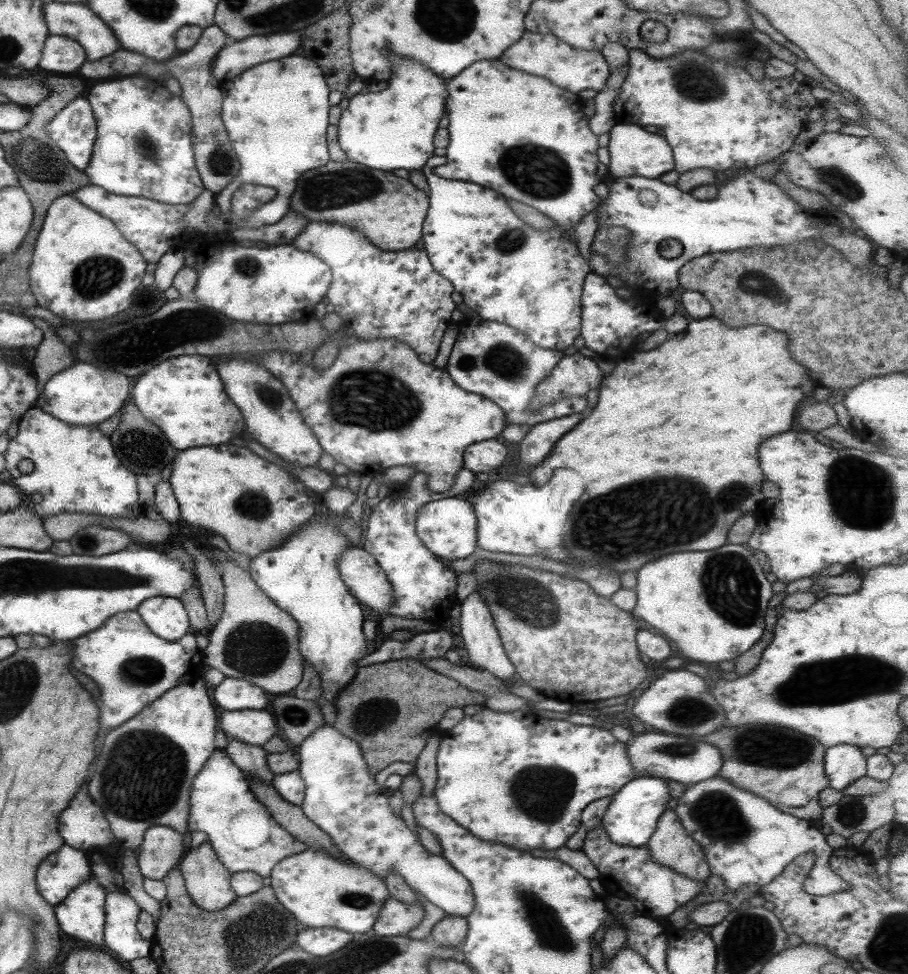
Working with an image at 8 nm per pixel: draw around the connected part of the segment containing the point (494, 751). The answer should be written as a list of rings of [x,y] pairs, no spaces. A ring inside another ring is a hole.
[[[484,707],[480,713],[465,715],[456,726],[441,732],[442,742],[437,754],[438,782],[434,794],[435,798],[438,798],[440,811],[443,814],[448,814],[449,818],[454,818],[459,826],[462,826],[465,830],[470,830],[470,833],[480,840],[500,842],[500,844],[512,846],[516,850],[526,850],[526,852],[530,852],[532,848],[540,848],[540,846],[546,848],[546,850],[556,850],[564,847],[566,841],[577,832],[581,826],[582,812],[590,803],[600,800],[600,798],[612,797],[622,786],[635,779],[637,773],[628,760],[626,743],[618,741],[609,730],[600,730],[600,728],[594,728],[594,726],[576,726],[576,724],[570,724],[570,722],[564,722],[564,720],[552,720],[550,722],[546,718],[540,718],[540,720],[536,718],[536,722],[534,722],[532,714],[528,714],[530,716],[528,718],[522,712],[524,710],[514,711],[512,714],[498,714],[498,712],[492,712],[492,710]]]

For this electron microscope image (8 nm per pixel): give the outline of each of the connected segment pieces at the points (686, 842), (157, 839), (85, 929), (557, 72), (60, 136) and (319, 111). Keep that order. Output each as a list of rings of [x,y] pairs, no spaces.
[[[667,809],[662,814],[646,847],[650,849],[652,862],[658,866],[684,874],[693,881],[704,881],[711,876],[703,846],[686,834],[674,810]]]
[[[152,826],[144,834],[137,853],[138,869],[144,878],[163,880],[186,853],[184,836],[168,826]]]
[[[94,875],[75,886],[59,905],[54,906],[59,928],[74,939],[104,948],[106,895]]]
[[[525,31],[524,36],[509,46],[499,58],[506,66],[514,70],[544,76],[550,82],[564,90],[578,93],[581,90],[601,91],[610,76],[610,67],[601,52],[597,50],[578,50],[566,42],[562,42],[553,34],[538,34]]]
[[[85,96],[73,99],[45,124],[48,136],[78,170],[85,170],[93,155],[97,122]]]
[[[297,53],[253,66],[235,79],[221,84],[223,94],[222,122],[236,151],[240,170],[230,184],[215,193],[220,212],[229,215],[233,194],[242,185],[265,187],[270,193],[262,212],[241,220],[241,227],[258,228],[276,224],[291,210],[291,198],[298,177],[312,168],[330,162],[326,146],[328,94],[331,90],[321,66]]]

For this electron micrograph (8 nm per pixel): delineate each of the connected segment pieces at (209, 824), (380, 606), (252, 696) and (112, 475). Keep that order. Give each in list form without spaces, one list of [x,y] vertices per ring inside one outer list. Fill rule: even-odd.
[[[225,749],[215,750],[192,783],[188,830],[204,832],[208,836],[208,842],[217,854],[219,862],[231,875],[252,872],[261,877],[267,877],[271,876],[278,862],[287,856],[304,852],[310,847],[305,842],[295,840],[283,827],[276,824],[262,803],[256,801],[247,779],[246,774],[225,753]]]
[[[351,546],[341,554],[338,562],[341,577],[352,596],[376,612],[387,612],[393,602],[393,586],[372,554]]]
[[[226,677],[211,691],[219,711],[262,710],[268,702],[263,688],[234,677]]]
[[[31,408],[12,433],[4,460],[6,460],[6,470],[9,470],[10,474],[16,478],[16,488],[22,494],[32,496],[38,492],[43,496],[43,500],[34,507],[41,518],[64,512],[101,514],[102,517],[107,518],[135,517],[142,511],[139,508],[137,474],[123,466],[116,452],[112,450],[110,438],[104,436],[96,426],[76,426],[54,418],[41,408]],[[24,459],[34,463],[35,469],[28,474],[20,473],[18,469],[19,462]]]

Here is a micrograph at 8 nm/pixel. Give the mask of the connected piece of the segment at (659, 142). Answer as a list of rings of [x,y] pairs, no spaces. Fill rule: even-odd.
[[[622,122],[616,123],[610,129],[610,140],[607,146],[610,154],[609,176],[616,178],[646,177],[658,179],[662,174],[674,168],[672,147],[666,144],[666,139],[658,134],[650,134],[640,126]]]

